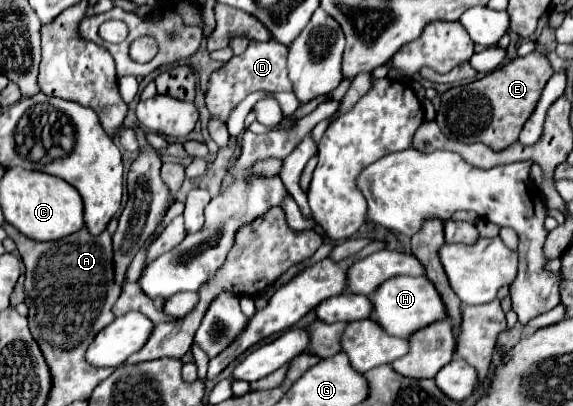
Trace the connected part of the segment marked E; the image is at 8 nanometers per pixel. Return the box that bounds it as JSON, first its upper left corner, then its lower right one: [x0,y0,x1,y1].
[436,52,554,150]

